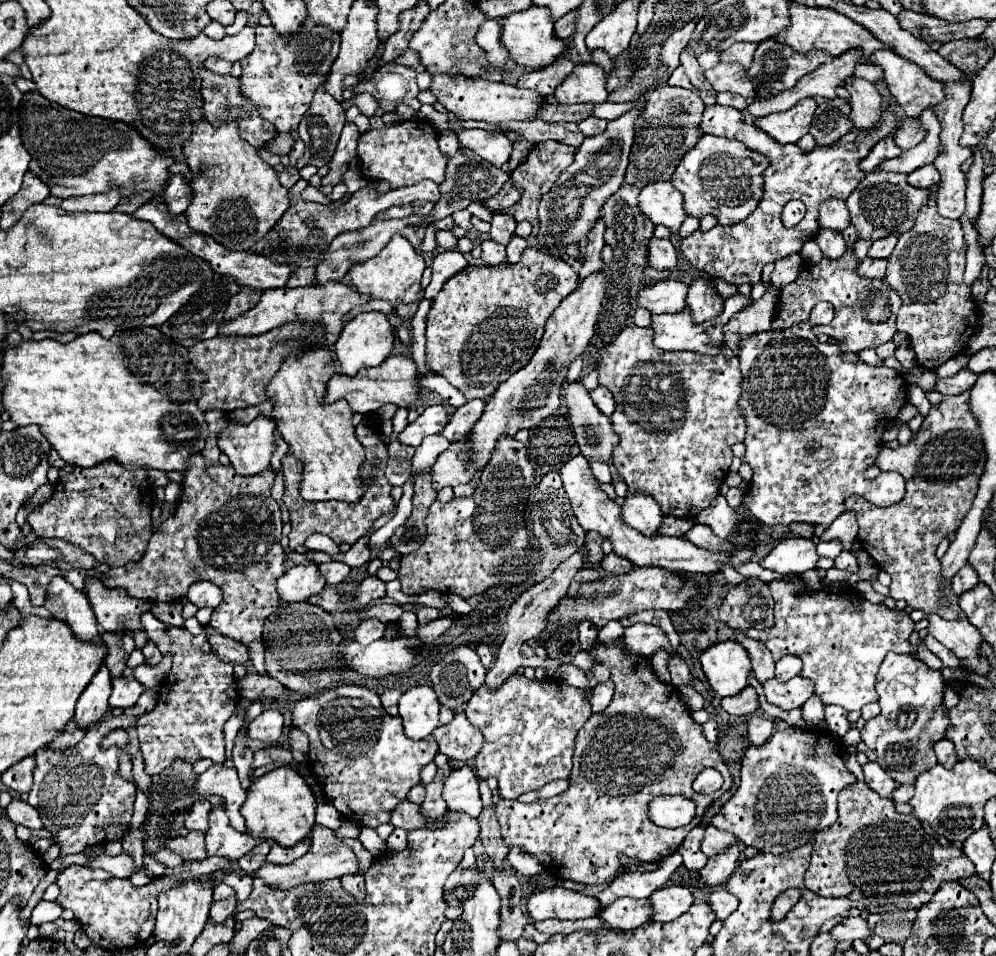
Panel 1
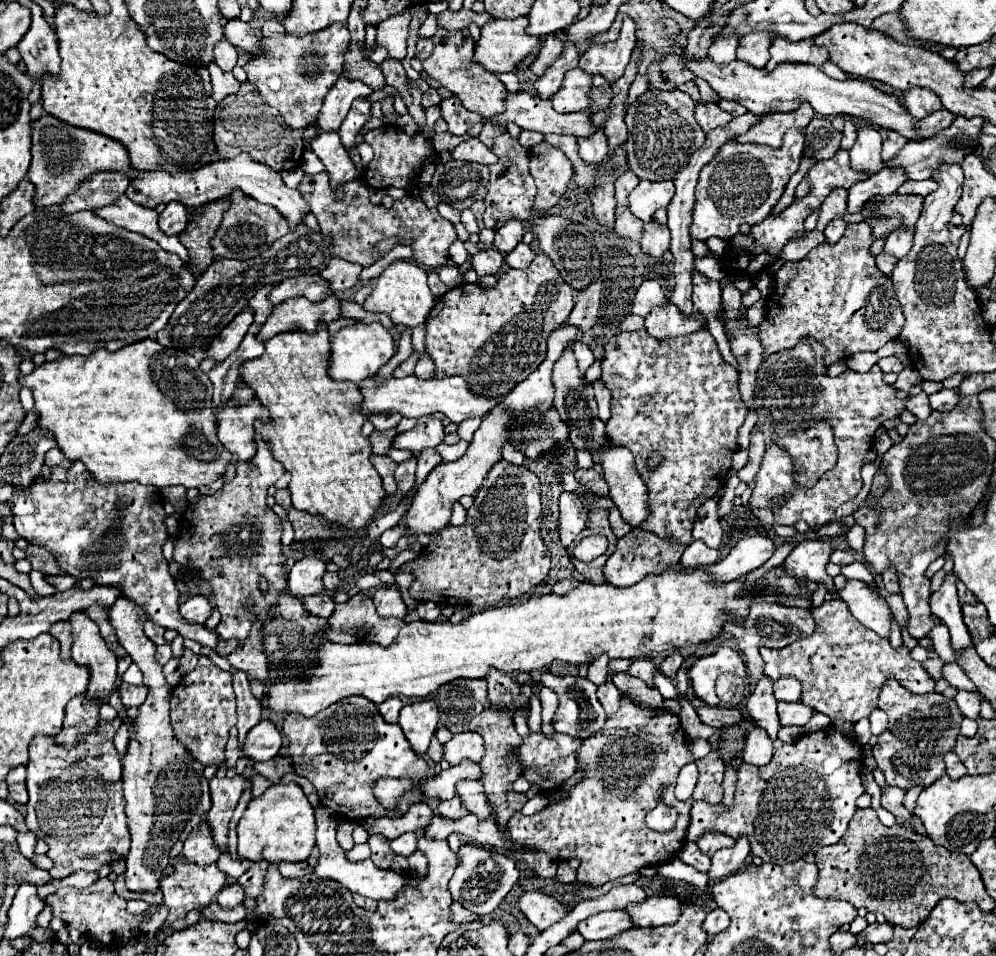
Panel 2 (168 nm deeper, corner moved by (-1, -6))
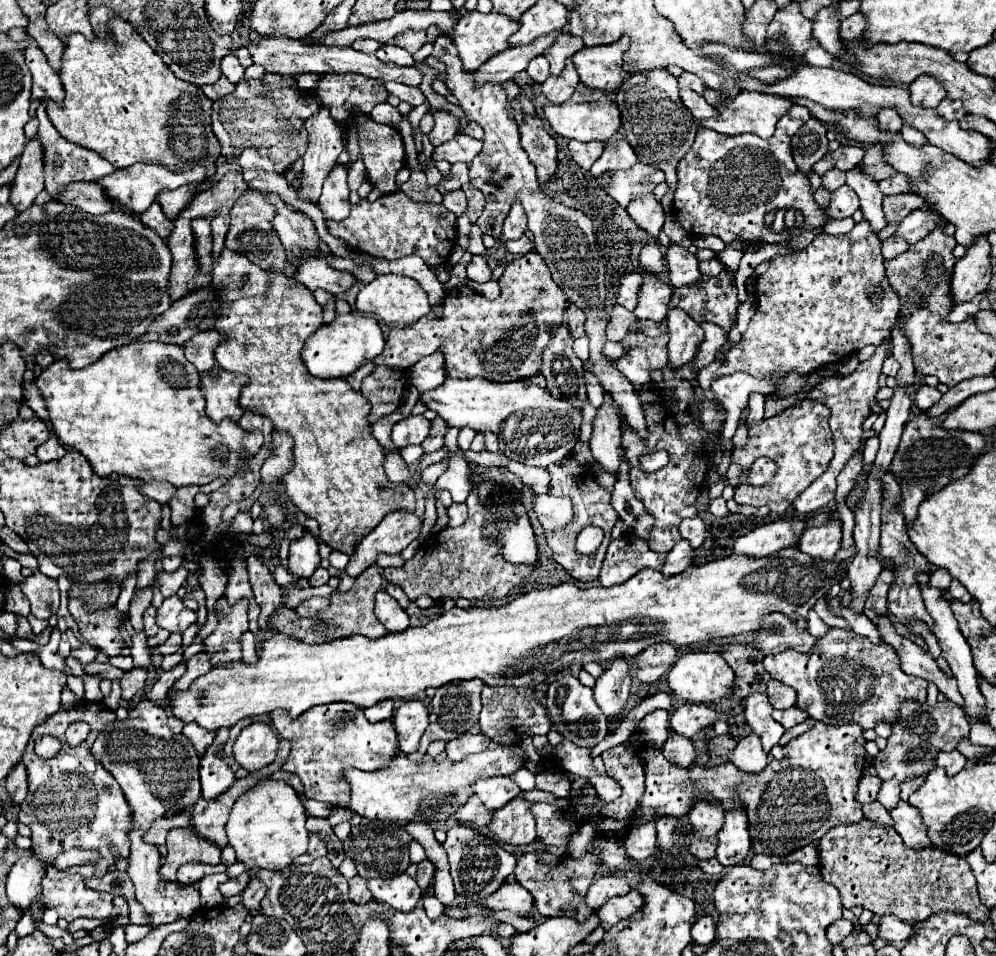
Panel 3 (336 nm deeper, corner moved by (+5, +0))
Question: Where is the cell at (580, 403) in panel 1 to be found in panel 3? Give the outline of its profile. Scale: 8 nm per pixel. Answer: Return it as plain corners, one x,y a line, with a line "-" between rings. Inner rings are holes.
558,327
552,333
548,347
544,349
542,375
546,377
546,389
552,397
582,409
588,403
582,361
572,351
572,337
566,327

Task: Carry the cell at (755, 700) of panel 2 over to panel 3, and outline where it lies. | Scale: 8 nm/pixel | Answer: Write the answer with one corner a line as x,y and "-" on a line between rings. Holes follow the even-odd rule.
756,691
744,699
746,721
752,727
752,731
762,737
762,747
766,753
770,753
770,749
780,741
780,737
786,731
782,725
778,725
778,721
772,719
772,711
774,707
770,705
766,693

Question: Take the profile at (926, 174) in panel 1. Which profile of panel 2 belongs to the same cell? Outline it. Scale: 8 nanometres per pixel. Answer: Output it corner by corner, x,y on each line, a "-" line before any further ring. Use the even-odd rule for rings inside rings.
926,179
926,181
904,181
900,187
898,187
898,195
930,195
932,191
936,191
936,181
934,179

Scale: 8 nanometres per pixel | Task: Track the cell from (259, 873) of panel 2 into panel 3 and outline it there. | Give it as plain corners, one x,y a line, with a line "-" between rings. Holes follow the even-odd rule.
254,869
254,871
250,871
248,887
246,887
244,893
242,893
242,903
244,903
244,907
246,907
250,913
258,913
258,911
260,911
260,901
262,901
264,895
266,895
266,887
264,887
264,883
256,877
256,869

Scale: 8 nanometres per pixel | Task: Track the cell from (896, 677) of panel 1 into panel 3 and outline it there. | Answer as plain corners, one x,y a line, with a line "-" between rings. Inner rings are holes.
906,699
900,703
900,711
892,723
892,733
888,737
886,749
874,757
874,769
882,781
896,779
898,783
910,777
926,775
934,769
936,755
940,751
952,751
962,737
968,737
968,731
970,723
964,711
952,701
938,701
930,707
928,703

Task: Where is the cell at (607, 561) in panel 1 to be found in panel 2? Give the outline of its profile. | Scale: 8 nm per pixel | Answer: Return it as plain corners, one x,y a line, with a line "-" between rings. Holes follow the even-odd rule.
632,529
628,535
618,539
618,547
616,547
614,555
604,565
604,577
614,587
630,587
650,573
658,575
670,567
676,567
680,563
682,551
684,551
684,547
678,543
670,543
670,541
660,539
642,529

